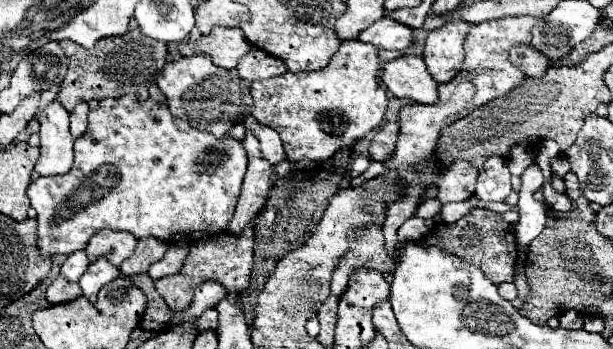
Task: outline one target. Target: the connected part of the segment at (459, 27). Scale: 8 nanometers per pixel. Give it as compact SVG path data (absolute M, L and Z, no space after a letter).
M452 20L438 30L432 30L424 46L424 62L440 84L454 80L464 66L464 40L470 24L464 20Z

